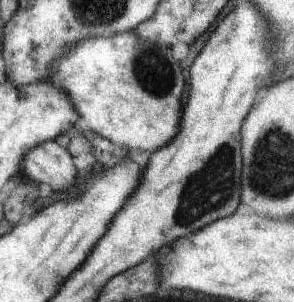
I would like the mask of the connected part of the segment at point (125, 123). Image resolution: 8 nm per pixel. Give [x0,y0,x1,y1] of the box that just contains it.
[47,30,185,155]

